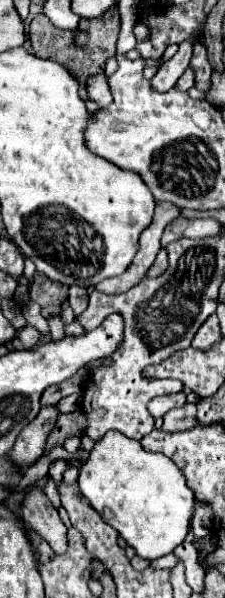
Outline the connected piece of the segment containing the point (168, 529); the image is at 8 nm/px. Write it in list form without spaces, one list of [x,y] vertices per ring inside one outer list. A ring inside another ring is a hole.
[[[107,432],[95,442],[79,470],[79,490],[141,558],[165,556],[187,536],[195,504],[185,476],[167,456],[147,452],[137,440],[125,438],[121,432]]]

